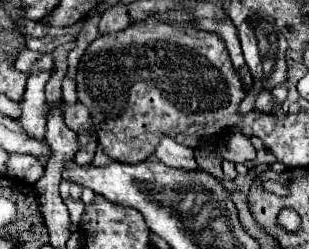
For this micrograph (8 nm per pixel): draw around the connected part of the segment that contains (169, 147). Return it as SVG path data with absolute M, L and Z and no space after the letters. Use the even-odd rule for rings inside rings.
M163 137L161 143L155 149L155 157L169 165L169 167L183 167L183 169L197 169L197 161L195 155L189 147L177 143L171 137Z

